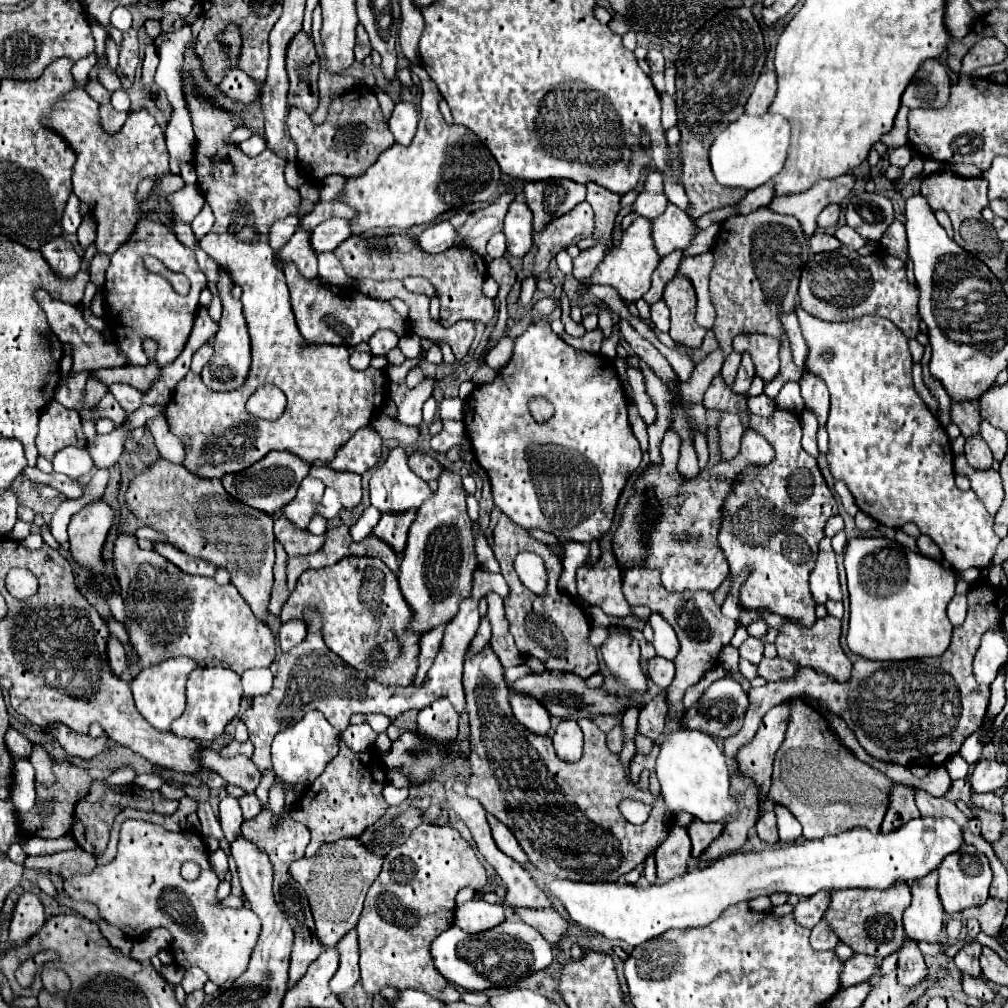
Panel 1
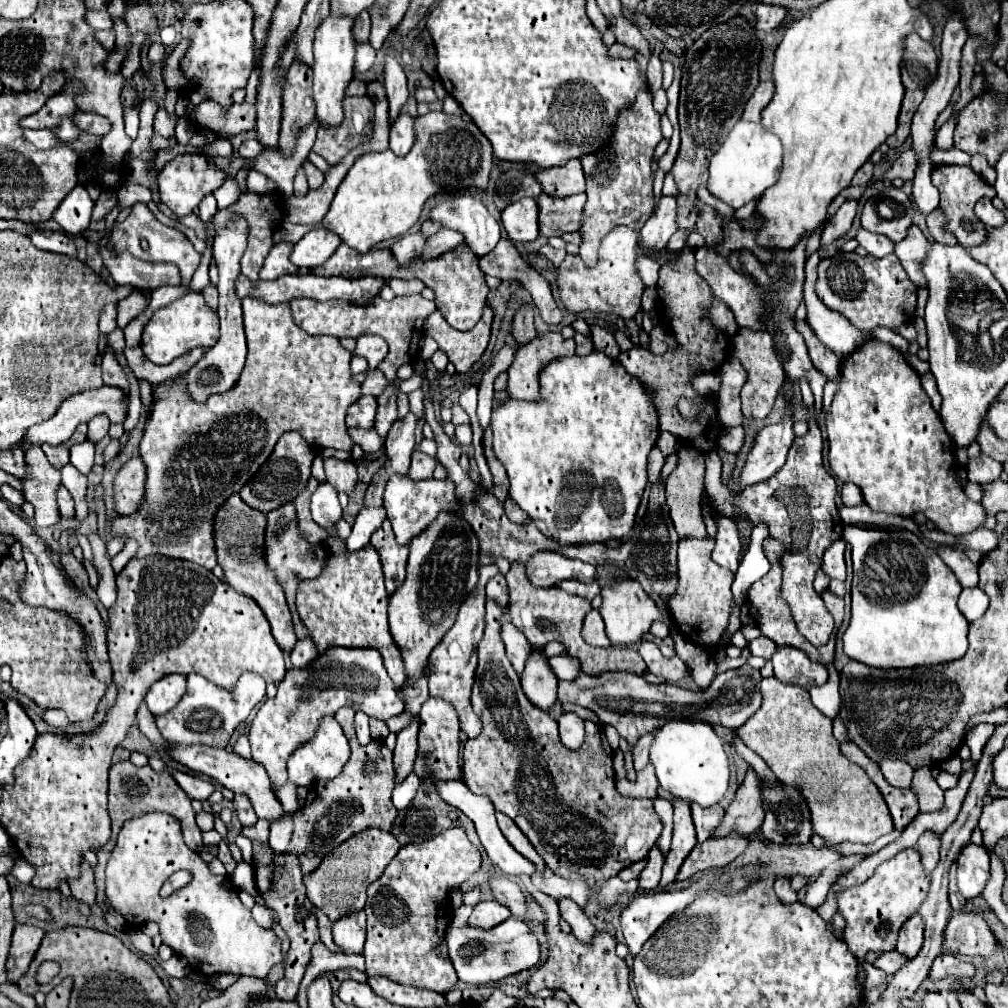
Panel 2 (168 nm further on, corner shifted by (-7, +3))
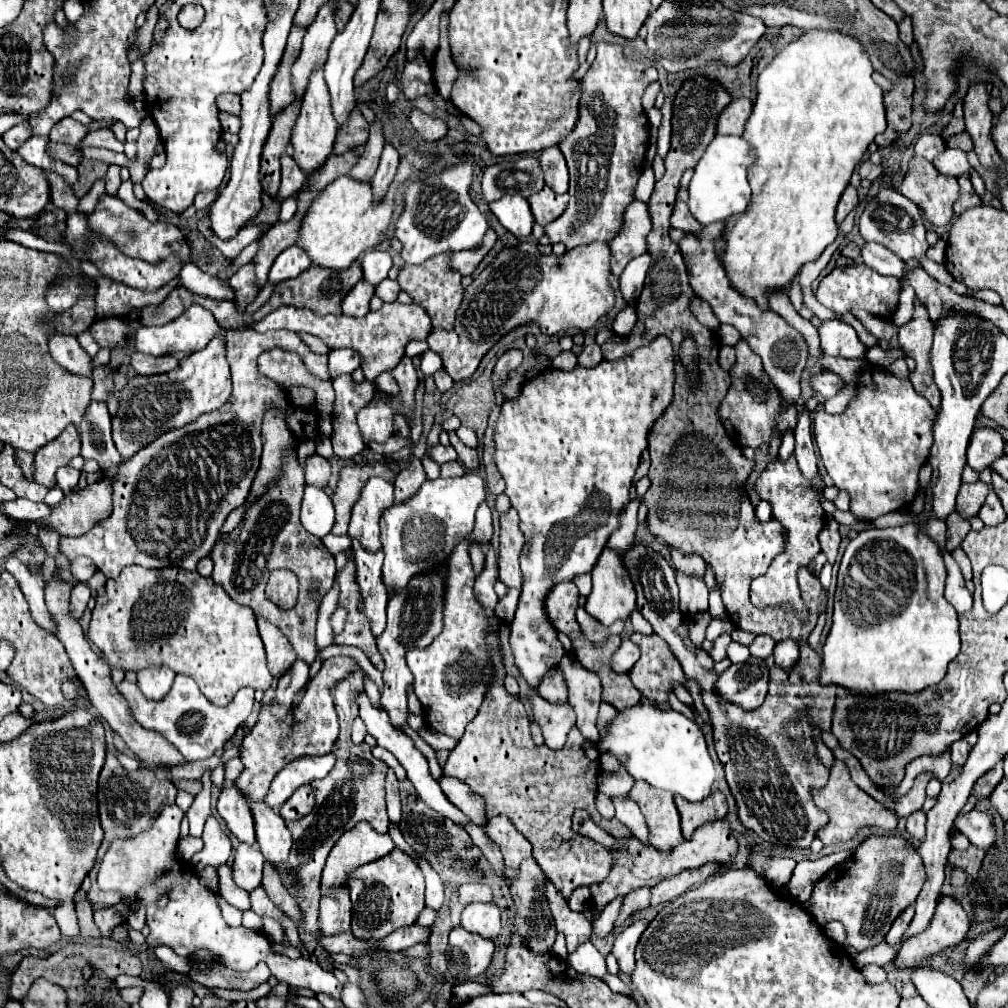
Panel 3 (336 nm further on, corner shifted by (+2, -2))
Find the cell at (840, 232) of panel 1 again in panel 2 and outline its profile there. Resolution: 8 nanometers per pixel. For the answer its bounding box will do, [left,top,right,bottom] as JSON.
[856,229,894,259]

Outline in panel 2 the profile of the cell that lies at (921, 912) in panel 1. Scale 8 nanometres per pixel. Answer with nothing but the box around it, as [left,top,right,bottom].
[916,831,940,873]

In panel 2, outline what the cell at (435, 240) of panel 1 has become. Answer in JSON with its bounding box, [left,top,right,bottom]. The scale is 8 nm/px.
[390,233,426,263]

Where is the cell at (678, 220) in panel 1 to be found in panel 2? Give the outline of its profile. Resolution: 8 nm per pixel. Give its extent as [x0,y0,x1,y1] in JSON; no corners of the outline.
[638,197,678,253]

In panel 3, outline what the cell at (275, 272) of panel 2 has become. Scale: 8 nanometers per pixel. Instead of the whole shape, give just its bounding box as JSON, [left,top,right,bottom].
[229,262,259,308]

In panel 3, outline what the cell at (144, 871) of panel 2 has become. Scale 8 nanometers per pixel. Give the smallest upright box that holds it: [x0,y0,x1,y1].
[97,806,343,998]

